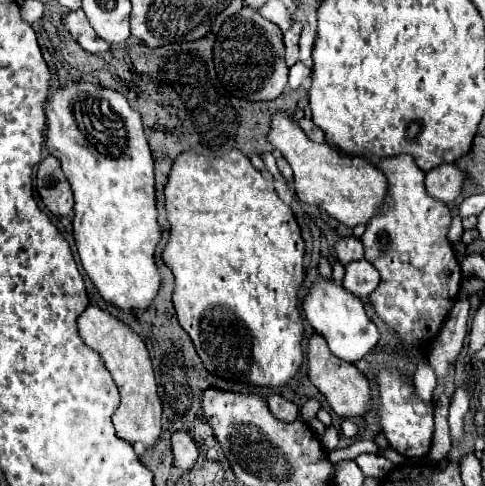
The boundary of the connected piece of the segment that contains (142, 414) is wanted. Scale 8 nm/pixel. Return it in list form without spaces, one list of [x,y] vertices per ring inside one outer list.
[[[96,303],[88,305],[88,309],[78,317],[76,325],[78,325],[78,333],[82,341],[102,357],[102,361],[106,363],[106,369],[112,373],[120,389],[120,405],[112,415],[116,433],[120,433],[120,437],[130,443],[140,441],[144,443],[144,447],[152,447],[162,431],[160,427],[162,403],[158,397],[158,385],[154,379],[152,359],[146,349],[146,343],[126,323],[112,317],[108,311],[100,309]]]

